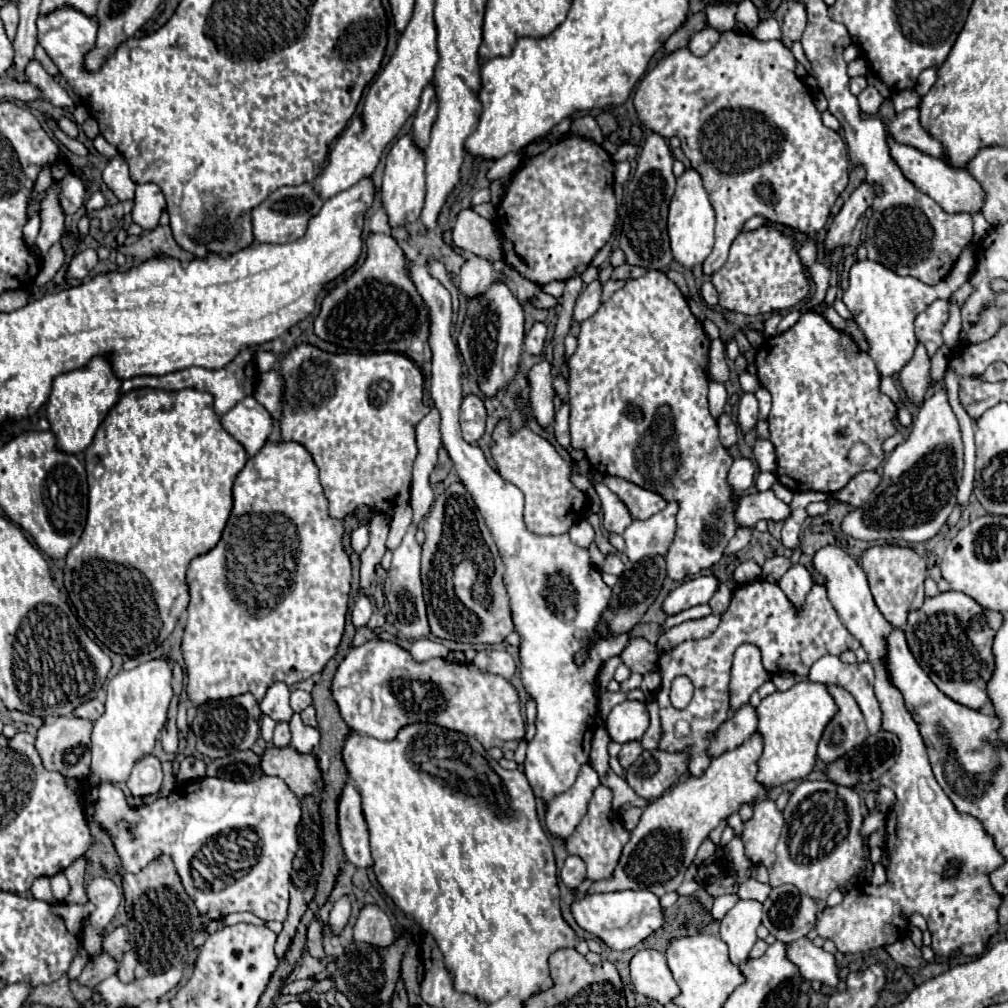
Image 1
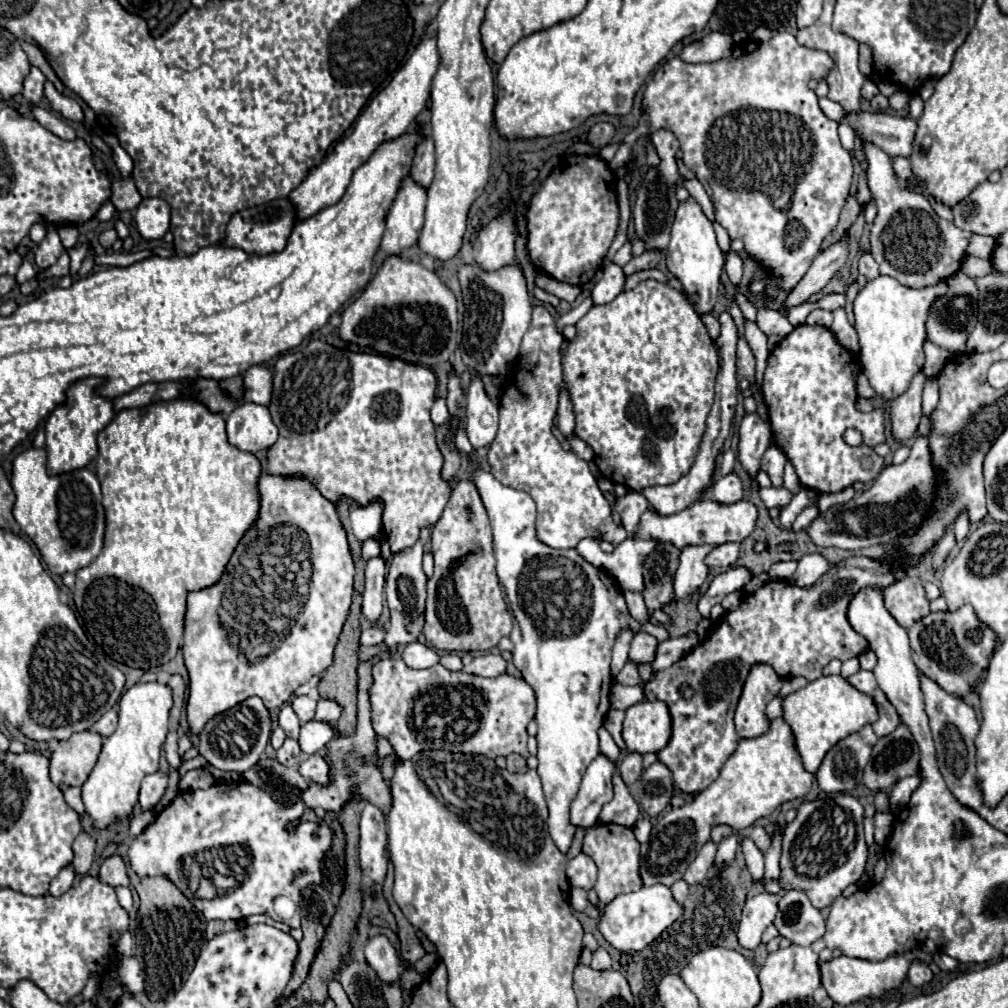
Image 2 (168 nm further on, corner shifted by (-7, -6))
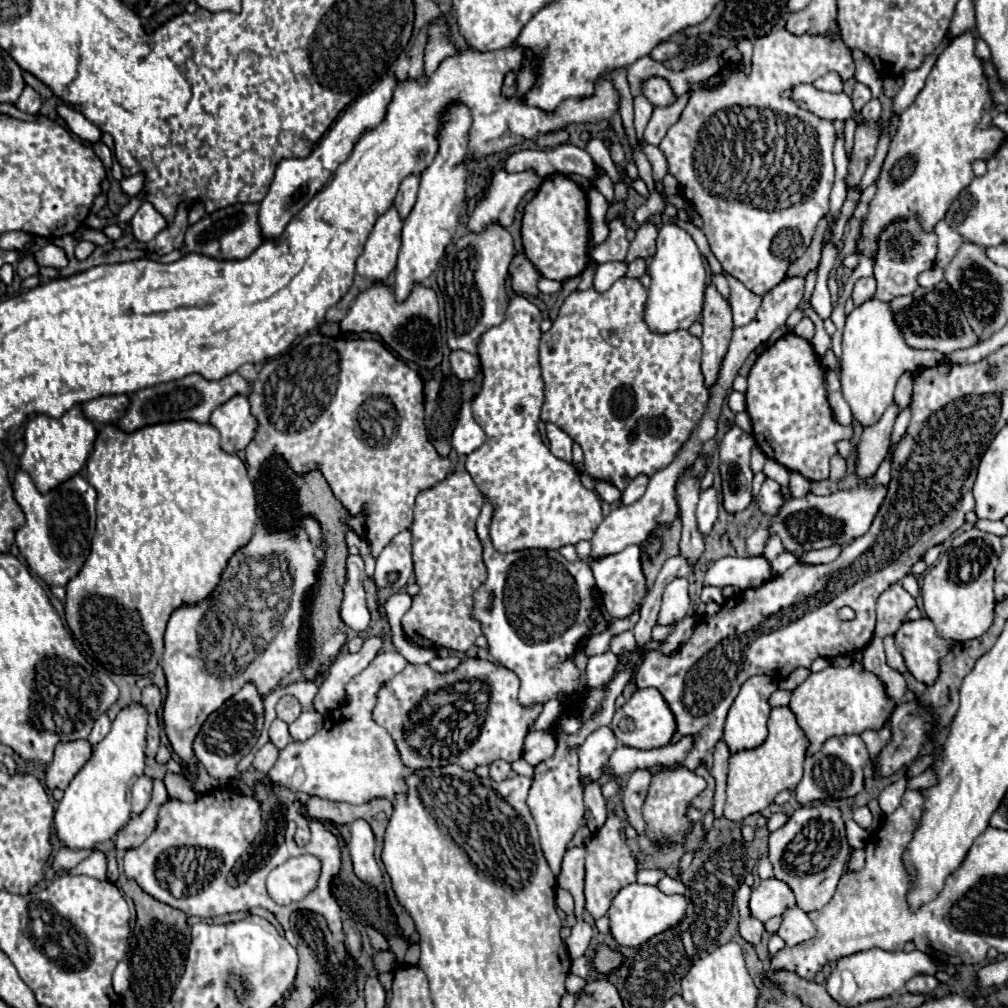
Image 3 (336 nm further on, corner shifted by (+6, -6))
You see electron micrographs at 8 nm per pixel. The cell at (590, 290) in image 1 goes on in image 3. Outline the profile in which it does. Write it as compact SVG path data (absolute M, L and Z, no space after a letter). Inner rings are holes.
M607 262L607 264L599 264L595 268L595 276L593 276L593 288L597 292L605 292L611 288L611 284L615 280L619 280L621 276L625 276L627 272L627 264L625 262Z

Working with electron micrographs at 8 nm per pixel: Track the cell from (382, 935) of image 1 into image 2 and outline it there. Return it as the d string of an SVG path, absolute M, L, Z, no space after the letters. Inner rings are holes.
M382 934L370 938L370 942L366 944L366 960L368 964L374 968L374 972L378 974L380 980L384 980L386 984L396 984L402 968L398 962L398 954L394 950L394 946L390 944L390 940Z

